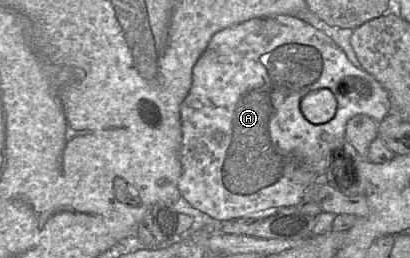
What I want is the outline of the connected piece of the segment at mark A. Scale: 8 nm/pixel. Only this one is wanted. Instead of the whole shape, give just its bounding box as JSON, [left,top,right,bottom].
[178,16,391,221]

